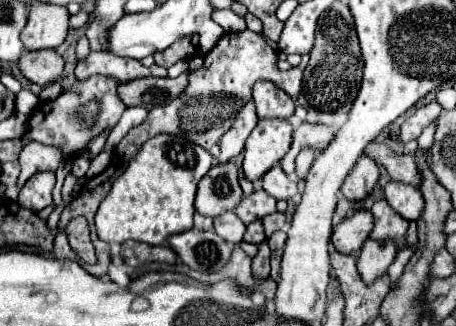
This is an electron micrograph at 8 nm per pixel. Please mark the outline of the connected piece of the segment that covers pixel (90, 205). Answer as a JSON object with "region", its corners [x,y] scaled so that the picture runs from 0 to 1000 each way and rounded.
{"region":[[[535,92],[535,98],[500,98],[482,117],[482,135],[474,135],[474,147],[465,147],[465,160],[456,160],[447,172],[447,196],[421,221],[412,233],[412,264],[404,282],[395,282],[373,319],[355,325],[355,331],[338,331],[329,337],[325,362],[289,393],[272,429],[254,448],[250,460],[250,491],[246,503],[237,509],[237,521],[228,534],[219,534],[215,546],[202,546],[202,552],[189,552],[189,564],[180,571],[180,589],[167,613],[158,613],[132,656],[132,718],[123,724],[118,736],[118,791],[127,798],[162,798],[162,773],[158,761],[149,755],[149,736],[145,736],[145,718],[140,718],[140,699],[145,699],[145,681],[158,675],[162,663],[189,663],[193,687],[197,687],[197,706],[202,706],[202,742],[211,755],[211,785],[215,785],[215,810],[211,816],[197,816],[197,810],[184,810],[189,828],[202,840],[202,847],[232,847],[237,840],[237,816],[241,816],[241,755],[224,736],[215,736],[211,724],[211,706],[206,706],[206,656],[219,632],[219,620],[228,613],[228,601],[237,595],[246,558],[254,540],[263,540],[263,528],[272,528],[276,503],[298,479],[298,466],[307,460],[307,448],[329,429],[333,417],[342,411],[377,411],[377,417],[399,417],[408,429],[421,429],[425,442],[461,460],[482,423],[491,405],[500,405],[500,393],[509,387],[518,350],[553,307],[553,264],[557,252],[566,245],[592,245],[601,252],[610,270],[618,270],[636,301],[654,301],[658,288],[658,258],[662,258],[662,221],[671,209],[671,196],[678,193],[678,166],[660,172],[662,190],[658,202],[649,202],[645,215],[632,215],[632,221],[618,221],[610,215],[605,202],[605,153],[561,98],[553,92]]]}

